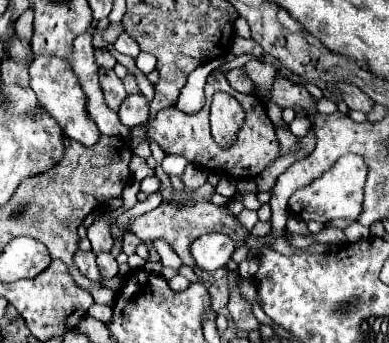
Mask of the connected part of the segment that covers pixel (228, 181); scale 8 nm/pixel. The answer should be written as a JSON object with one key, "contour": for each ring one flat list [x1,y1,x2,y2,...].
{"contour":[[223,176,219,180,219,184,215,186,215,192,225,196,225,198,233,198,235,196,235,180,231,176]]}

